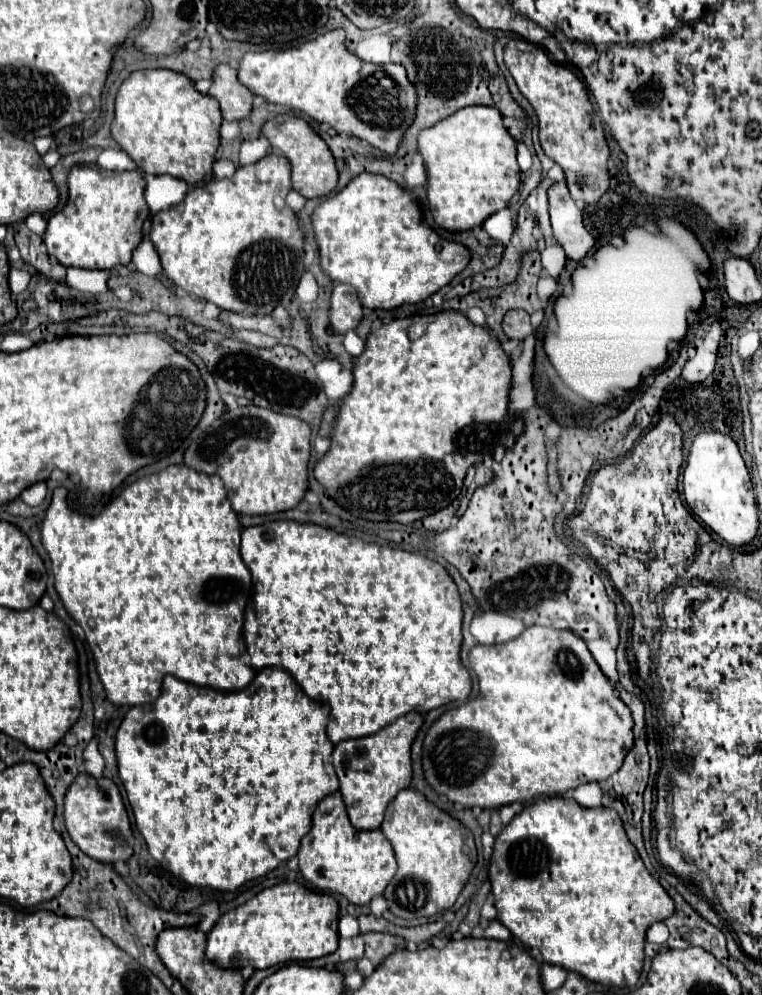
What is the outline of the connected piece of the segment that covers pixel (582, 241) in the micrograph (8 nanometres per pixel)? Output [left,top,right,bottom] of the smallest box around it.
[548,182,594,260]

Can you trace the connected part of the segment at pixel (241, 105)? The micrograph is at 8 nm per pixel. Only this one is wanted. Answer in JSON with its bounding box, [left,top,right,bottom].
[208,64,252,120]

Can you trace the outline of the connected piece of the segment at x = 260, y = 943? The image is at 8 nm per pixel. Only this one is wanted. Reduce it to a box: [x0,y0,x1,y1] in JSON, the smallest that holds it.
[206,882,338,970]

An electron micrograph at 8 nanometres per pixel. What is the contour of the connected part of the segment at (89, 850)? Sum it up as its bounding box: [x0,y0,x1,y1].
[64,774,134,862]

